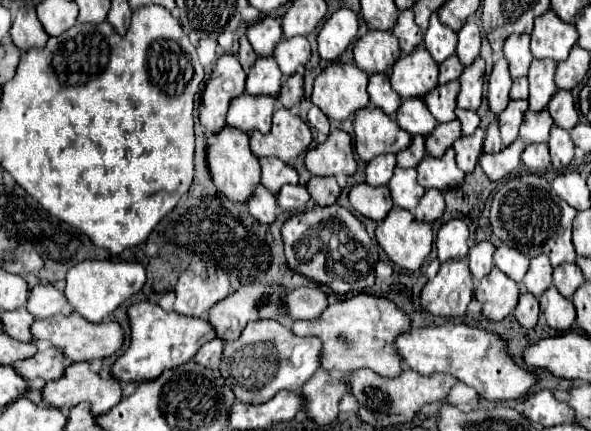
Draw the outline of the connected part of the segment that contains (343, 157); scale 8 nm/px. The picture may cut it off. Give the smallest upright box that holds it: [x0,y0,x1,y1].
[306,131,356,177]

